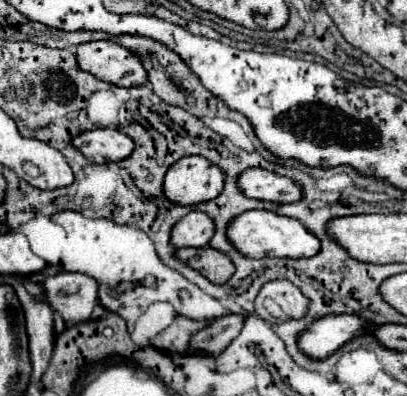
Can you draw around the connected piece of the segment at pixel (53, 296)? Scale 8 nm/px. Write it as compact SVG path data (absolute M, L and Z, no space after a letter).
M59 272L45 280L43 290L53 310L57 310L67 324L77 324L91 318L99 284L87 274Z

